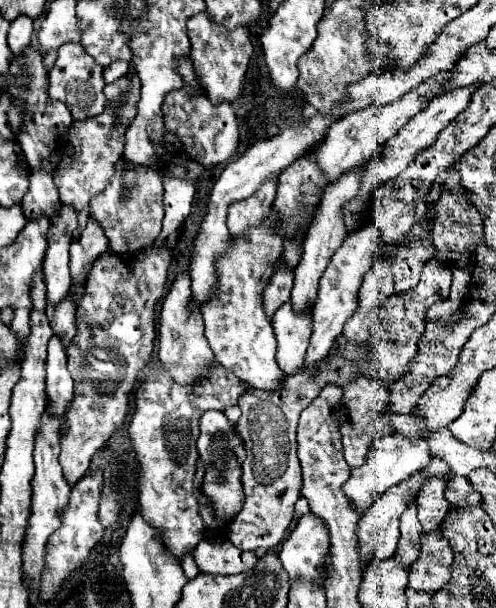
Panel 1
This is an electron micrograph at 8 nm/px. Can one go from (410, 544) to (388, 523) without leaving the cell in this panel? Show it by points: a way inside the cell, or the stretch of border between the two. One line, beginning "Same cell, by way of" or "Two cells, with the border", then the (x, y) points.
Two cells, with the border (393, 558), (400, 540), (400, 517), (406, 510), (406, 507), (415, 500)

